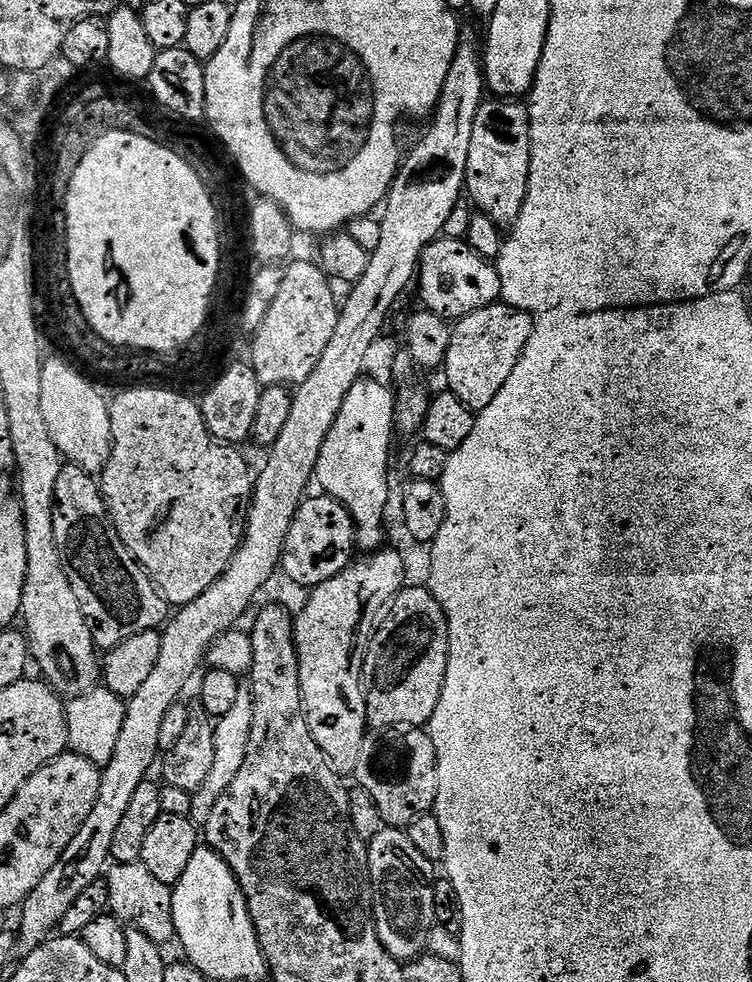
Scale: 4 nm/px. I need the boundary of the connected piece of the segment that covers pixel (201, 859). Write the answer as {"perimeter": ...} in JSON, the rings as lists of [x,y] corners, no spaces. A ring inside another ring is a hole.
{"perimeter":[[[198,846],[186,862],[180,881],[171,889],[170,909],[173,926],[176,927],[176,940],[188,940],[188,948],[192,948],[192,940],[196,940],[196,948],[208,948],[208,944],[224,944],[224,928],[228,928],[228,912],[232,912],[232,884],[236,876],[228,863],[220,857],[220,853],[207,846]]]}

